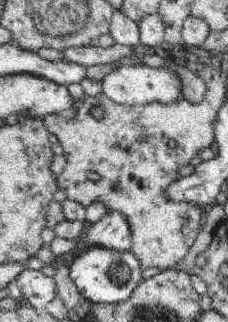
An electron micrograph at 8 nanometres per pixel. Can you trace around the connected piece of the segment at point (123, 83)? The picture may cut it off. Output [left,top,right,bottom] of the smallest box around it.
[101,64,180,105]

